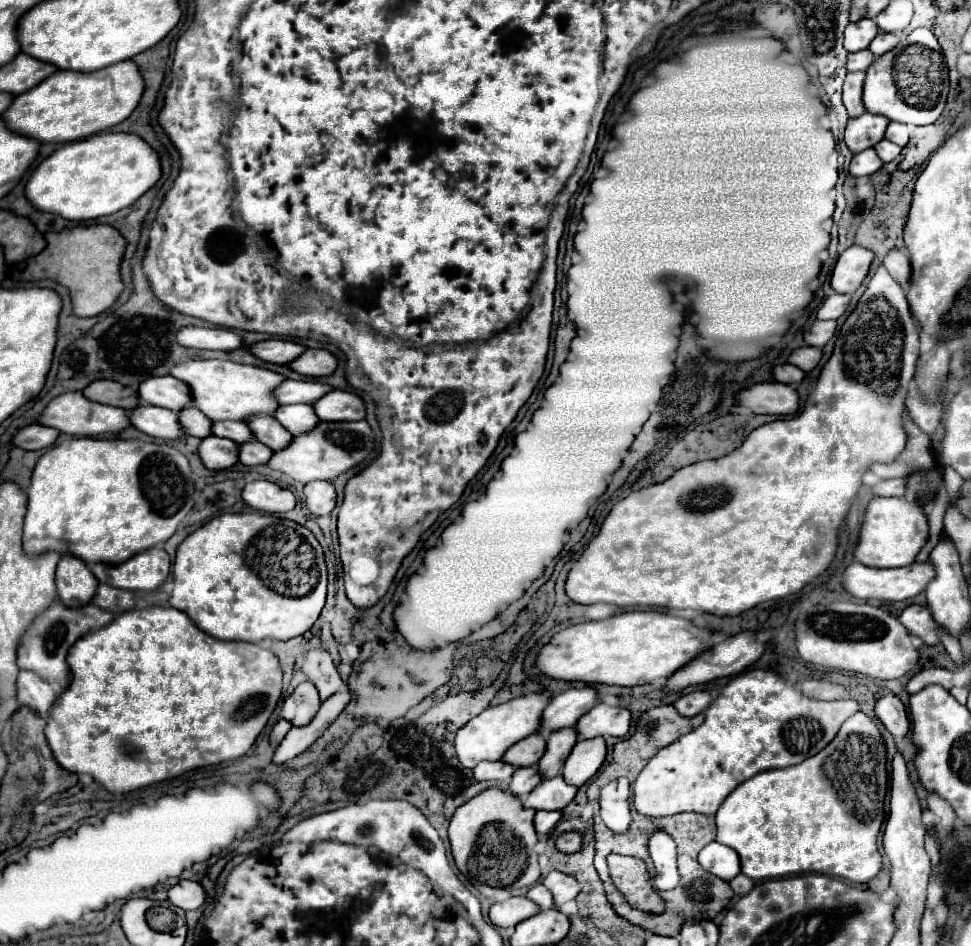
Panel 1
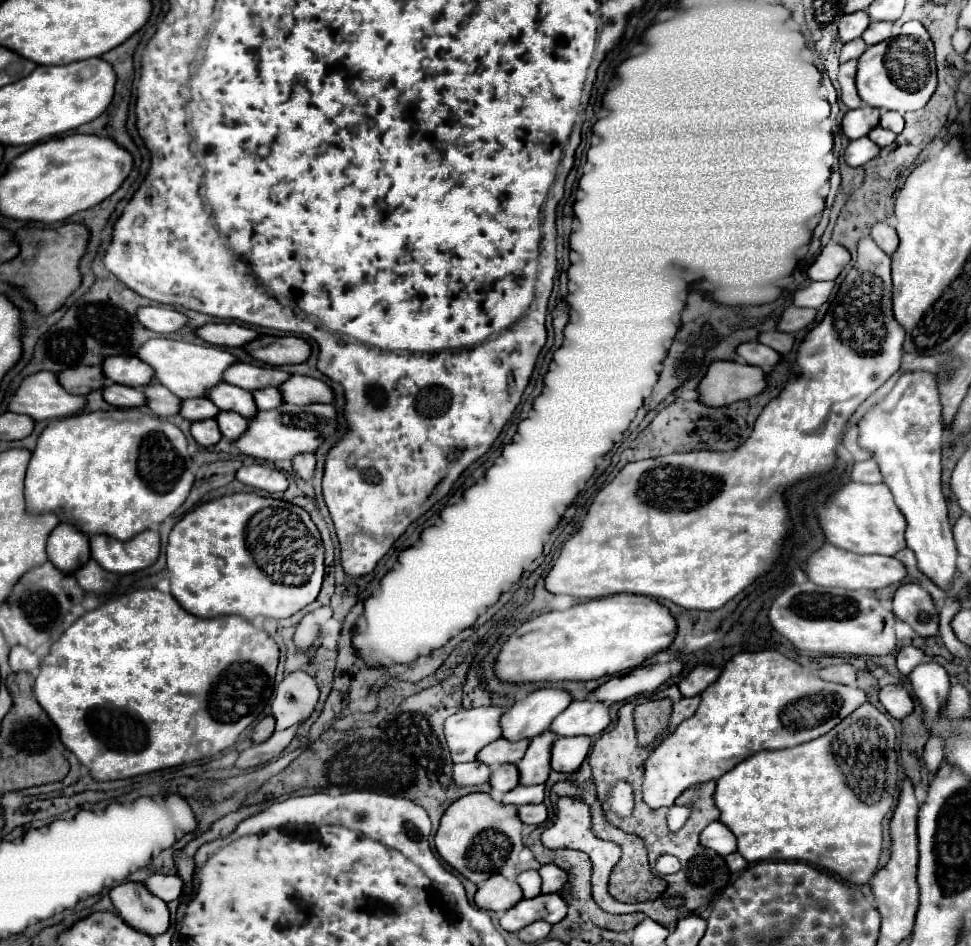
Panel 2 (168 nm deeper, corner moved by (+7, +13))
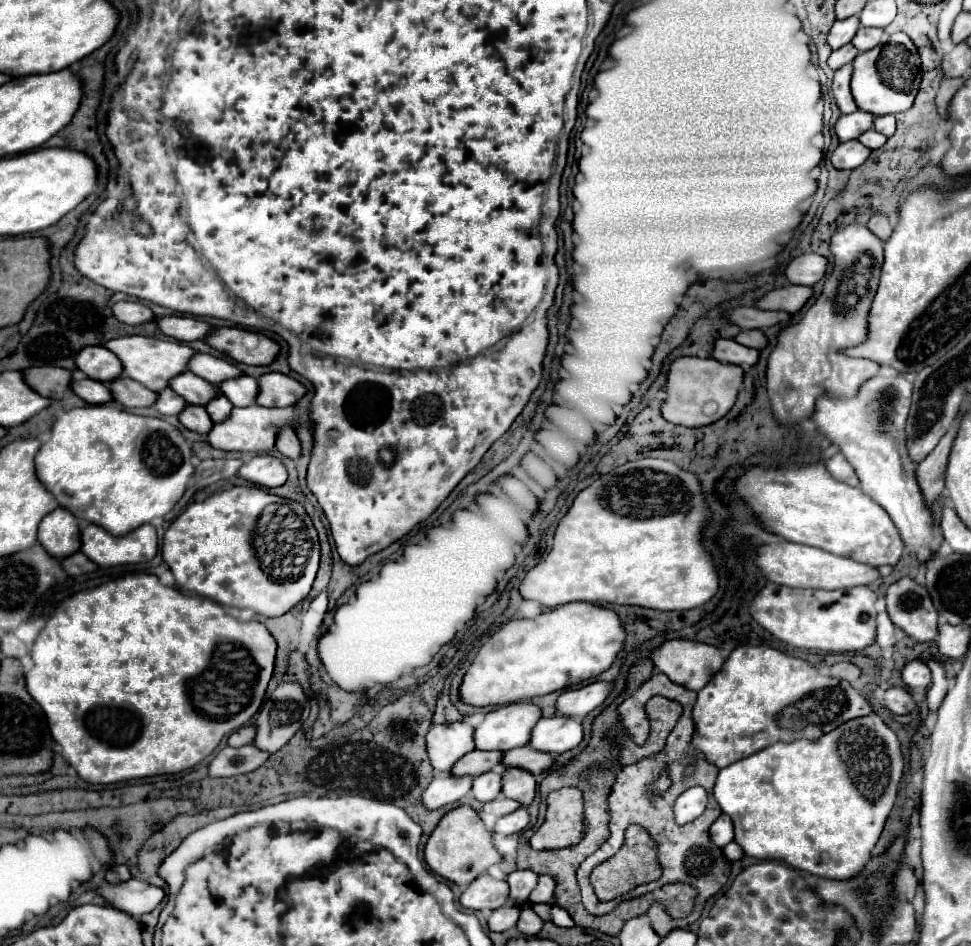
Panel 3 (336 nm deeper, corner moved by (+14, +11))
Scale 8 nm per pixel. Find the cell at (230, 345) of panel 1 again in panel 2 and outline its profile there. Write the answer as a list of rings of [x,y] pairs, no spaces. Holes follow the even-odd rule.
[[[147,306],[147,308],[139,308],[139,322],[145,328],[151,328],[153,332],[159,334],[171,334],[181,330],[185,324],[189,324],[189,318],[173,308],[155,308],[155,306]]]

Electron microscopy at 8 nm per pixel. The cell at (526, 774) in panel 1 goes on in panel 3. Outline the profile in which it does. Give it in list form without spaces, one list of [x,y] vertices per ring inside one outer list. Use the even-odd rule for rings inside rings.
[[[486,772],[474,778],[472,782],[472,796],[478,802],[490,802],[500,794],[500,786],[502,786],[502,776],[500,772]]]

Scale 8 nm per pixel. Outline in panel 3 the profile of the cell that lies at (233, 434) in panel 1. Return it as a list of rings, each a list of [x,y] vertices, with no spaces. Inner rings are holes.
[[[164,388],[158,392],[158,400],[154,404],[154,408],[164,414],[164,416],[176,416],[180,414],[180,410],[184,410],[184,398],[180,398],[174,390],[170,388]]]

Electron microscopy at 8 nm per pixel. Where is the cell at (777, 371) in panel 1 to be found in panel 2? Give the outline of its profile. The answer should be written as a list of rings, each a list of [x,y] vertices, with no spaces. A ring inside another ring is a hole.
[[[747,342],[737,348],[737,354],[751,366],[777,366],[781,362],[781,354],[761,342]]]

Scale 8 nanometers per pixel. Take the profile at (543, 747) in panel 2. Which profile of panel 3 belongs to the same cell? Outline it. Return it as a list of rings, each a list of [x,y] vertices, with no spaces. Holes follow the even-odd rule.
[[[506,770],[502,776],[502,794],[510,800],[520,802],[522,808],[528,808],[536,792],[536,780],[524,770]]]

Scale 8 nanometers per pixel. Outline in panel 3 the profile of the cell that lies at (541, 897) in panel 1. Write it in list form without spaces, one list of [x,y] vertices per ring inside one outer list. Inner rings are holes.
[[[514,870],[506,882],[510,884],[510,898],[528,898],[538,882],[538,874],[532,870]]]

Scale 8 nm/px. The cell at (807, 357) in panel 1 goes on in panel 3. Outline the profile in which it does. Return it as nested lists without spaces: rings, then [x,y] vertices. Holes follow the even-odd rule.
[[[742,330],[734,340],[738,344],[744,344],[744,346],[756,348],[756,350],[762,350],[766,346],[766,336],[760,330]]]

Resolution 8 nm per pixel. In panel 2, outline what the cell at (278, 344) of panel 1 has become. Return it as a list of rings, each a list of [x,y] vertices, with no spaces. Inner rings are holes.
[[[207,324],[199,328],[197,334],[215,346],[245,346],[261,336],[257,330],[237,324]]]

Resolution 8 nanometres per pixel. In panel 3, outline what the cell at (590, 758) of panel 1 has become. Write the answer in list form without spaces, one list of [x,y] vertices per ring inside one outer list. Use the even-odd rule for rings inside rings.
[[[522,746],[522,748],[512,748],[512,750],[504,752],[500,766],[502,768],[522,768],[522,770],[538,776],[552,766],[552,758],[548,754],[540,754],[528,746]]]

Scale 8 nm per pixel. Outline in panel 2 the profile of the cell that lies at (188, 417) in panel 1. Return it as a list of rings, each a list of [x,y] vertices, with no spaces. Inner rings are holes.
[[[159,382],[149,384],[145,388],[145,396],[147,396],[147,406],[153,410],[155,416],[167,418],[167,416],[179,414],[179,410],[181,410],[179,396],[175,396],[171,390],[163,388],[163,384],[159,384]]]

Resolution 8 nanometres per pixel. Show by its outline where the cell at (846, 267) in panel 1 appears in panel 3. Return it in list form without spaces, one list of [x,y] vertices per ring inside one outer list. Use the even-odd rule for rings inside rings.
[[[802,254],[784,268],[786,280],[790,284],[802,284],[802,286],[816,284],[824,276],[824,272],[826,272],[826,258],[818,254]]]

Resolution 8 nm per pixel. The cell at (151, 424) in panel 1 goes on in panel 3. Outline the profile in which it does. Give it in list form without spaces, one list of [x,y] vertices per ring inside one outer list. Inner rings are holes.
[[[74,378],[72,392],[82,400],[86,400],[88,404],[106,404],[112,400],[108,386],[92,378]]]

